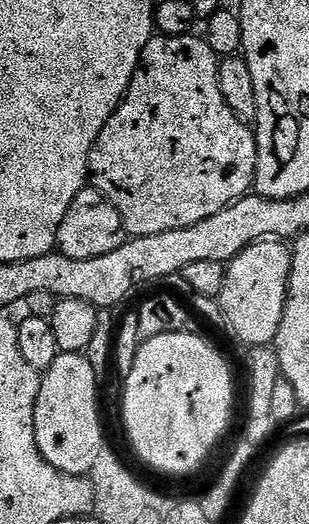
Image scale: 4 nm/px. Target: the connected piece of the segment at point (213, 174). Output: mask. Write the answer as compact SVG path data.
M153 35L124 101L98 134L88 159L88 179L118 210L129 237L194 226L249 195L256 179L256 138L253 129L226 106L222 90L218 90L219 69L218 57L199 35Z

